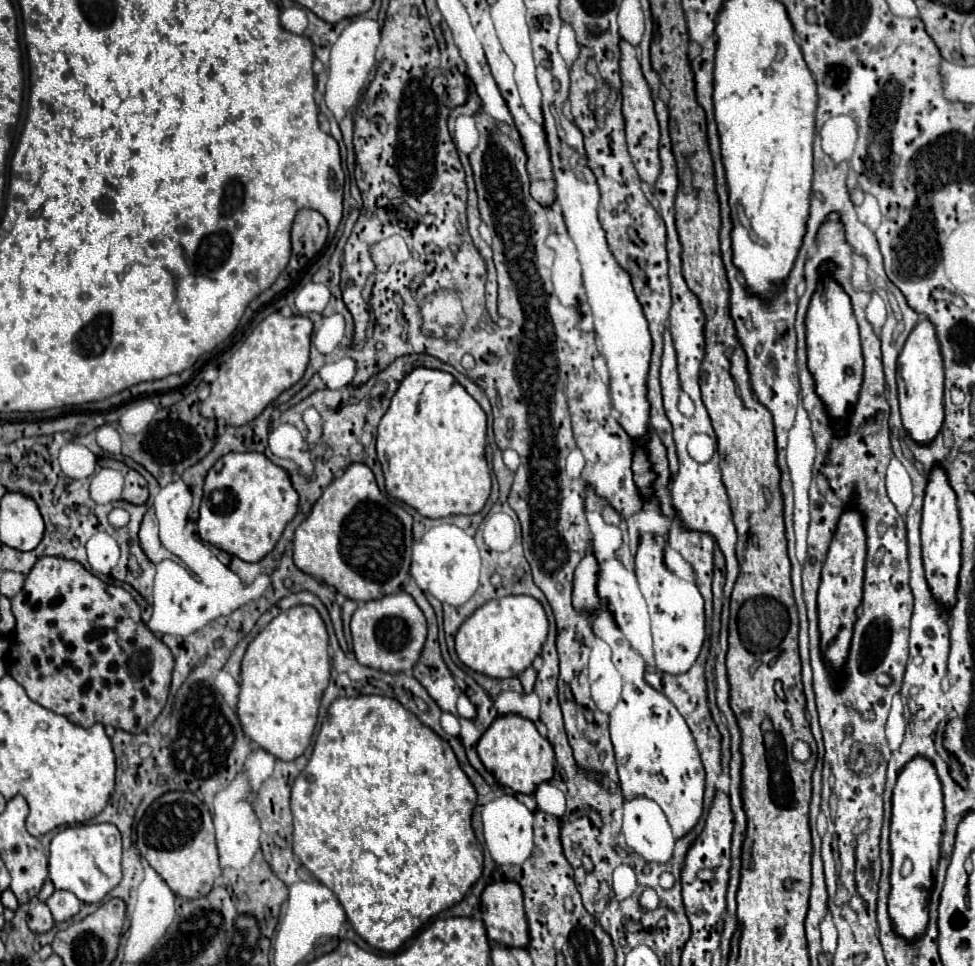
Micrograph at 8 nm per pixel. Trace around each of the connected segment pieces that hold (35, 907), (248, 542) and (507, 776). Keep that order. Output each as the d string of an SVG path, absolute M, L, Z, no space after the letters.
M36 900L36 902L32 904L32 908L30 908L30 912L28 912L28 926L30 926L30 930L36 932L36 934L48 932L48 930L54 926L54 918L52 918L52 914L50 914L50 908L48 908L44 902Z
M230 452L222 456L206 476L198 534L204 542L244 562L260 562L276 546L286 524L296 516L296 510L298 492L284 468L272 464L260 452Z
M520 714L498 716L480 738L476 750L488 772L492 772L502 786L508 786L514 792L532 794L540 782L550 780L554 774L554 750L550 742L540 736L528 718Z

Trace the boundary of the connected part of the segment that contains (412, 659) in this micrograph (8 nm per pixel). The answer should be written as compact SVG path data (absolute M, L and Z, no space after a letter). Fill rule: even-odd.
M396 592L380 600L360 604L352 614L350 630L354 654L360 664L382 672L398 674L404 670L412 670L418 662L426 642L428 624L424 612L418 608L414 598L408 592Z

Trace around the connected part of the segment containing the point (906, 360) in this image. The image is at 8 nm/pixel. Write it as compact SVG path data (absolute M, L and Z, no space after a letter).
M922 318L906 338L906 344L898 356L896 382L898 382L900 414L904 428L916 442L928 444L928 440L932 440L936 432L940 432L940 424L944 420L944 404L942 404L944 364L940 344L936 338L936 328L928 318Z

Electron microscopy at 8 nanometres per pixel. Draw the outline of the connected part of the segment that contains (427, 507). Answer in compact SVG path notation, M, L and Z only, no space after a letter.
M414 368L398 386L388 412L380 420L376 450L386 478L386 492L418 510L426 518L450 514L476 514L490 496L490 468L484 456L486 414L480 404L454 380L452 374L430 368Z

